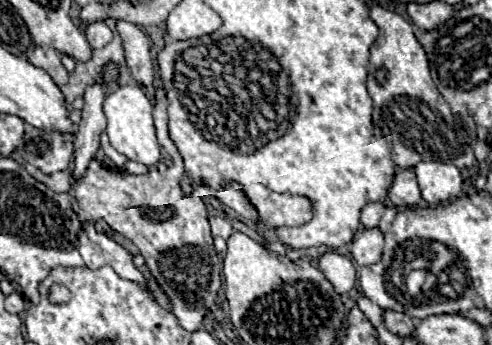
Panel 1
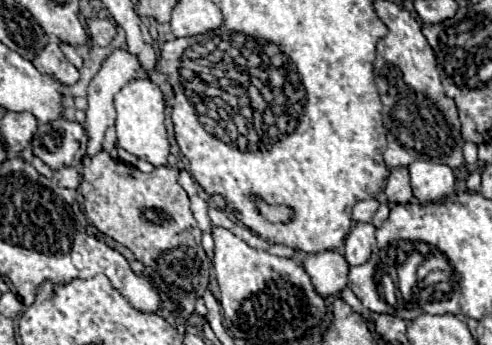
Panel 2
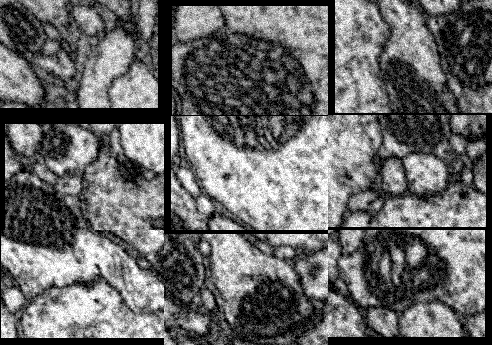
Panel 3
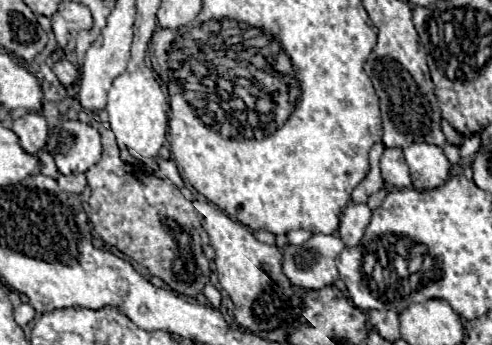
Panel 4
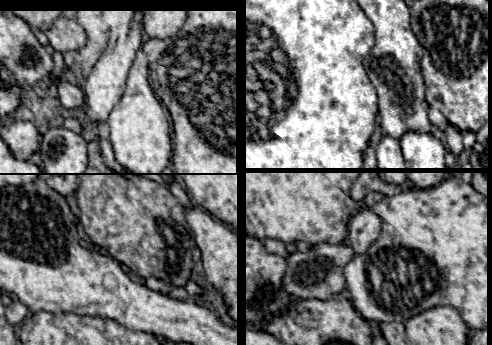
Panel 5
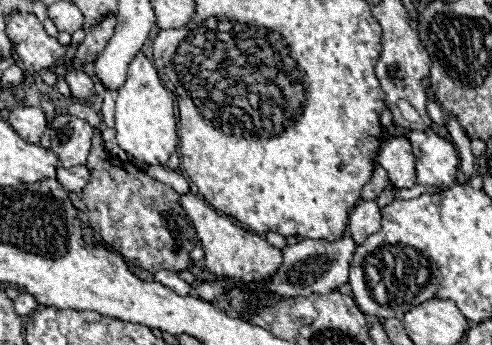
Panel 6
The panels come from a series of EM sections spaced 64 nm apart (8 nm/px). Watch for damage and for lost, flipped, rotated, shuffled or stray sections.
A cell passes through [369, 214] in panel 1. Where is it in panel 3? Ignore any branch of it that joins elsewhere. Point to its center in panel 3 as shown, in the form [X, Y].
[360, 202]

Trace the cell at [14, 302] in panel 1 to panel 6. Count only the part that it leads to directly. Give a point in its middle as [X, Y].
[24, 305]

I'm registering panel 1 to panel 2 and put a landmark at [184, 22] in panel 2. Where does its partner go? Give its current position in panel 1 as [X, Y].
[176, 24]

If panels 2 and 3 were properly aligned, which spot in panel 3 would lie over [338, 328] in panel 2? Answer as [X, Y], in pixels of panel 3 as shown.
[330, 320]

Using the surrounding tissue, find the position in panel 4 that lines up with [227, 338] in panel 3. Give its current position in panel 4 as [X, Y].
[235, 341]

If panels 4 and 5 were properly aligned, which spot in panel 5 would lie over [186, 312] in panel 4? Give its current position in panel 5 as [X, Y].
[175, 312]

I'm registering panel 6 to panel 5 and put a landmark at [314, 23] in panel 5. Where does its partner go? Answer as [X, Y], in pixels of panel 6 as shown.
[324, 32]

